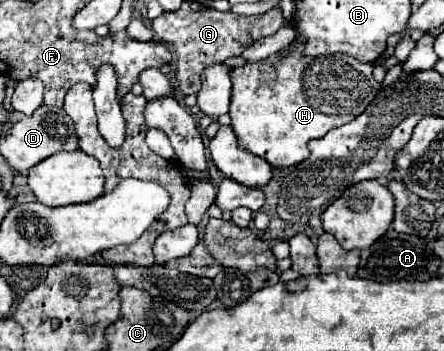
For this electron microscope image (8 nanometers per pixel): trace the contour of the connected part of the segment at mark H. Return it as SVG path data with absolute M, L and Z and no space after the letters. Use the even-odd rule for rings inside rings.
M300 47L290 49L290 51L284 51L284 57L280 57L280 55L270 55L270 57L262 59L262 61L258 61L258 63L248 63L248 65L244 65L244 67L236 67L236 69L232 71L232 103L230 103L230 117L232 117L232 123L230 123L230 127L232 127L232 131L234 131L236 139L238 139L238 145L240 145L242 149L246 149L248 153L266 159L272 167L292 167L292 165L302 163L302 161L310 155L308 141L320 139L320 137L324 137L330 129L350 123L350 121L356 119L356 117L368 107L368 103L374 99L374 95L376 95L378 89L380 89L380 83L372 77L372 69L374 69L372 63L362 63L362 61L358 61L358 59L354 59L354 57L350 57L350 55L320 55L318 59L310 59L308 55L304 55L304 51L302 51Z

